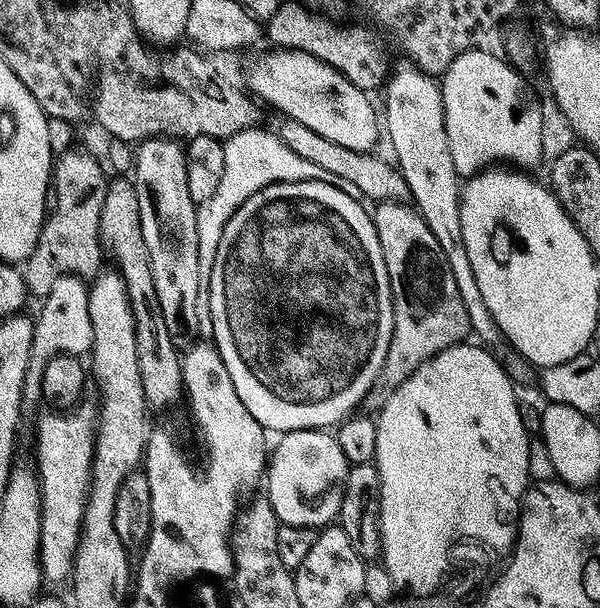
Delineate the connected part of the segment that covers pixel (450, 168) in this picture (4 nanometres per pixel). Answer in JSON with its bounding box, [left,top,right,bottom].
[385,62,504,350]

